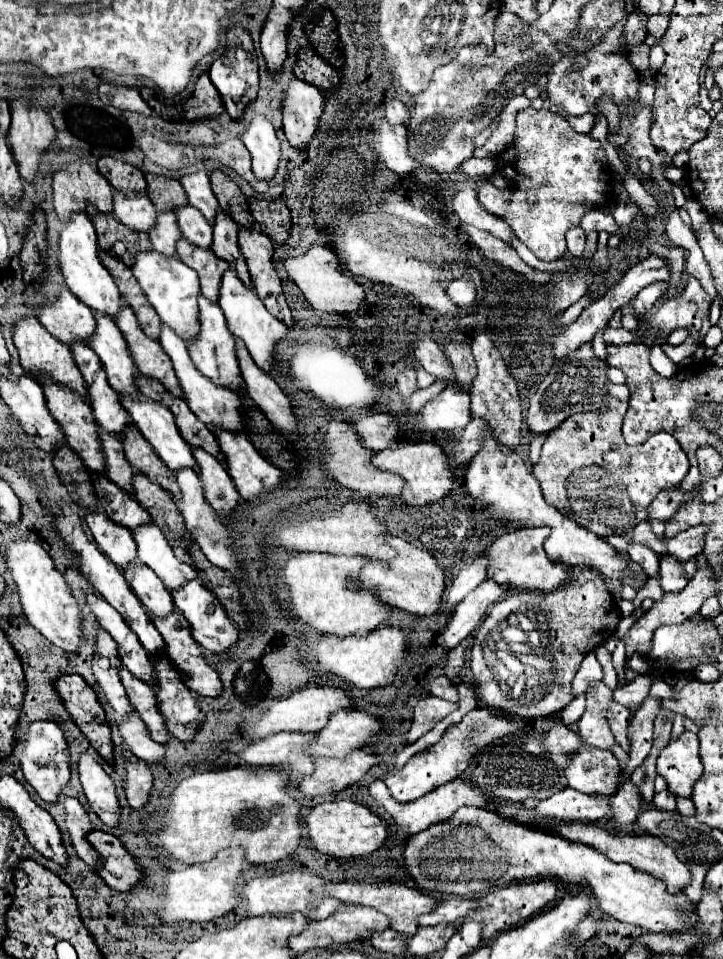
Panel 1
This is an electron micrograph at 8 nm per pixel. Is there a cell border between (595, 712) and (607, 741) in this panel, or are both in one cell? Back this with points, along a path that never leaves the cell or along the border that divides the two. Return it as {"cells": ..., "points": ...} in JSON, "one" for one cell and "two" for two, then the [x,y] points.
{"cells":"one","points":[[598,728]]}

